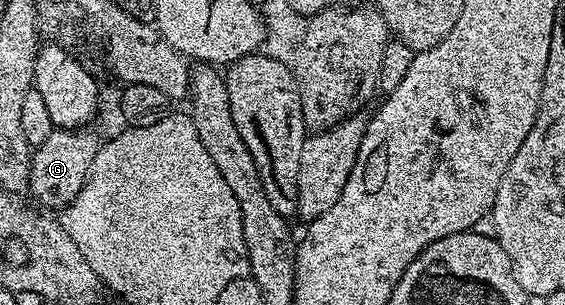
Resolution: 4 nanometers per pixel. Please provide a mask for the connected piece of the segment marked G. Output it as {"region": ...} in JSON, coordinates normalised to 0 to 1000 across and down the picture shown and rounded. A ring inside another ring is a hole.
{"region":[[[94,420],[92,439],[81,456],[81,469],[62,479],[53,515],[50,616],[55,643],[64,643],[80,672],[80,679],[76,675],[80,689],[112,689],[113,675],[138,639],[138,626],[145,626],[173,485],[173,462],[149,433],[156,430]]]}

